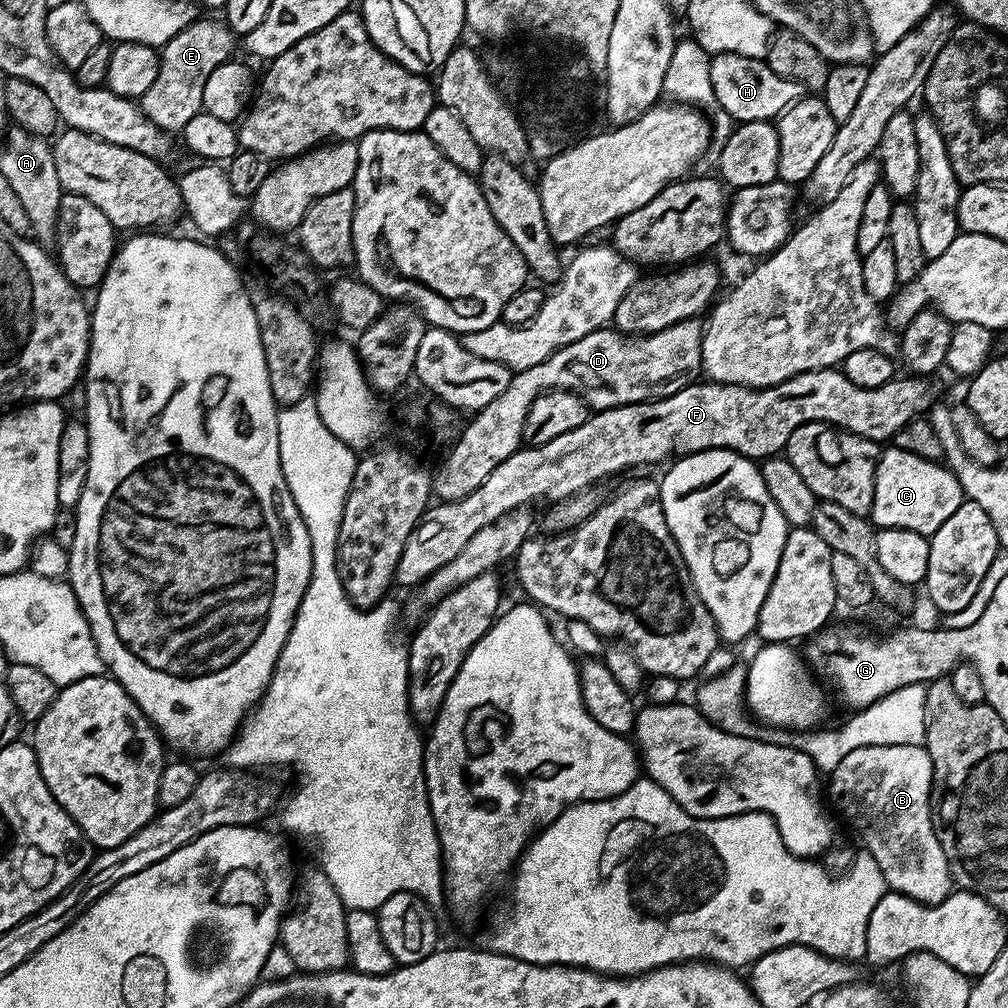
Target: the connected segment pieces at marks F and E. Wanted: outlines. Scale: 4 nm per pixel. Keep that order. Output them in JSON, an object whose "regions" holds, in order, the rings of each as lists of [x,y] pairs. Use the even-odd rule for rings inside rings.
{"regions":[[[[819,368],[817,372],[803,372],[781,384],[769,388],[747,388],[737,384],[714,384],[711,382],[693,382],[686,385],[678,394],[670,394],[661,400],[647,400],[641,404],[627,404],[617,408],[601,408],[593,411],[582,426],[574,426],[574,430],[566,430],[566,434],[558,434],[558,438],[550,438],[545,444],[521,446],[517,452],[510,454],[506,462],[496,469],[490,470],[486,482],[474,490],[474,494],[466,494],[461,500],[445,500],[436,502],[429,507],[416,525],[416,529],[406,538],[406,546],[402,546],[402,554],[396,567],[397,585],[415,589],[424,583],[434,570],[446,566],[446,562],[458,558],[466,542],[482,530],[482,526],[490,526],[498,518],[510,514],[515,508],[532,506],[535,500],[555,502],[582,492],[586,488],[599,485],[599,480],[612,476],[615,472],[624,472],[627,468],[636,468],[639,464],[656,464],[673,452],[673,457],[691,456],[693,452],[705,452],[715,448],[728,448],[748,457],[749,460],[763,462],[770,456],[783,453],[788,446],[790,434],[798,430],[798,426],[810,422],[831,424],[845,432],[853,432],[867,440],[888,442],[902,427],[927,413],[934,397],[928,389],[927,379],[900,380],[893,378],[882,386],[859,388],[846,378],[843,371],[836,368]]],[[[197,18],[186,30],[174,34],[170,42],[166,42],[160,49],[160,65],[158,76],[154,78],[150,90],[139,97],[138,103],[146,118],[158,126],[160,131],[169,134],[183,133],[186,122],[194,118],[203,109],[203,87],[206,80],[218,66],[231,61],[232,40],[234,33],[223,19],[204,20]]]]}

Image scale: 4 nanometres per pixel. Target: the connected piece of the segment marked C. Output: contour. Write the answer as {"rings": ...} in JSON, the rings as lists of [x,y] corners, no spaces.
{"rings":[[[888,446],[881,451],[876,463],[870,520],[877,529],[914,530],[930,538],[938,526],[942,526],[942,522],[946,522],[946,518],[950,518],[950,514],[964,504],[965,499],[958,478],[943,463]]]}

